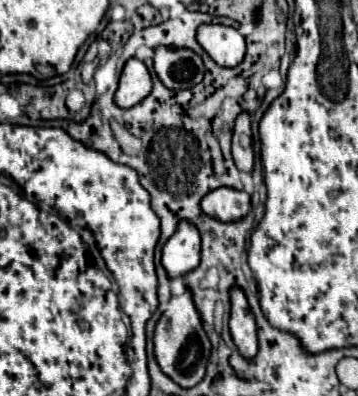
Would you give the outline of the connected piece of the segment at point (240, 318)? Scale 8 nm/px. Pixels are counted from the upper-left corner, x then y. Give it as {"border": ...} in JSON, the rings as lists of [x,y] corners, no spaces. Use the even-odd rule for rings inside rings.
{"border":[[[231,287],[229,289],[229,299],[231,299],[231,319],[229,319],[229,329],[235,345],[239,347],[241,355],[251,359],[257,355],[257,325],[255,317],[249,309],[247,297],[241,287]]]}

